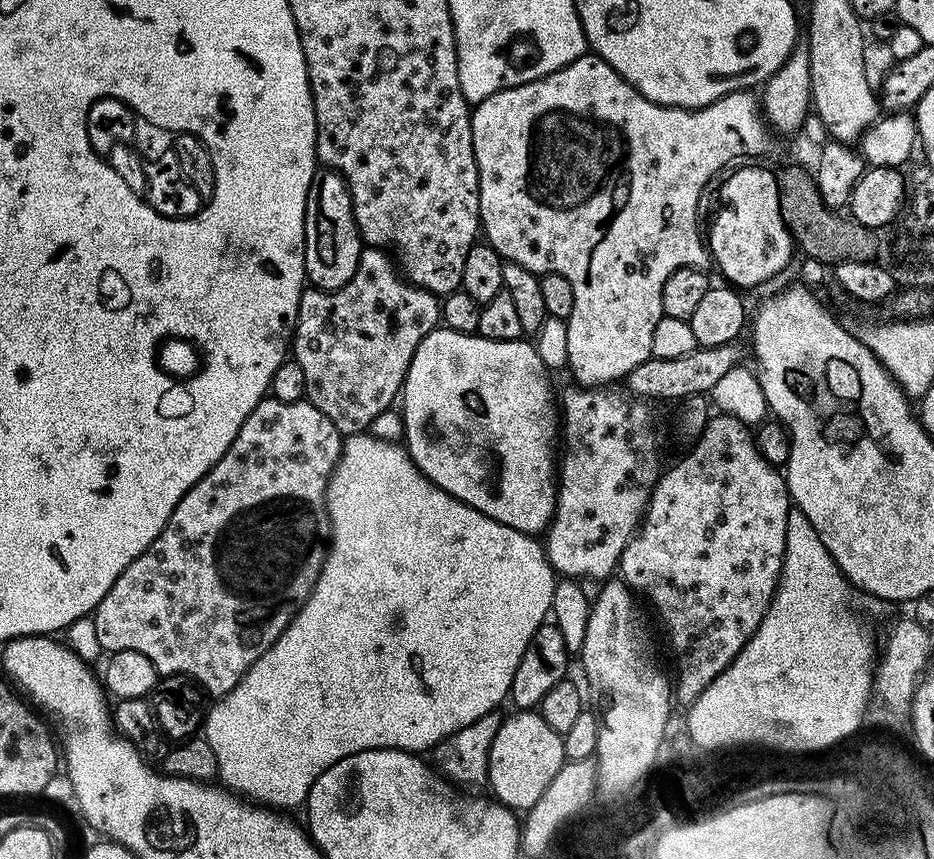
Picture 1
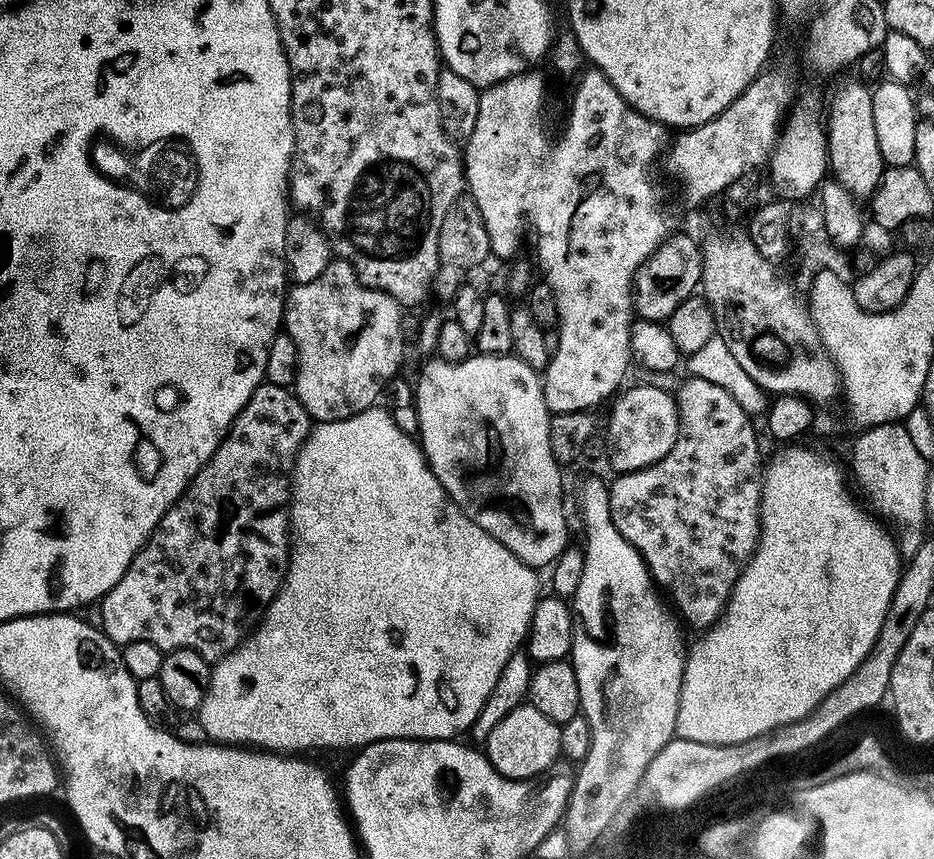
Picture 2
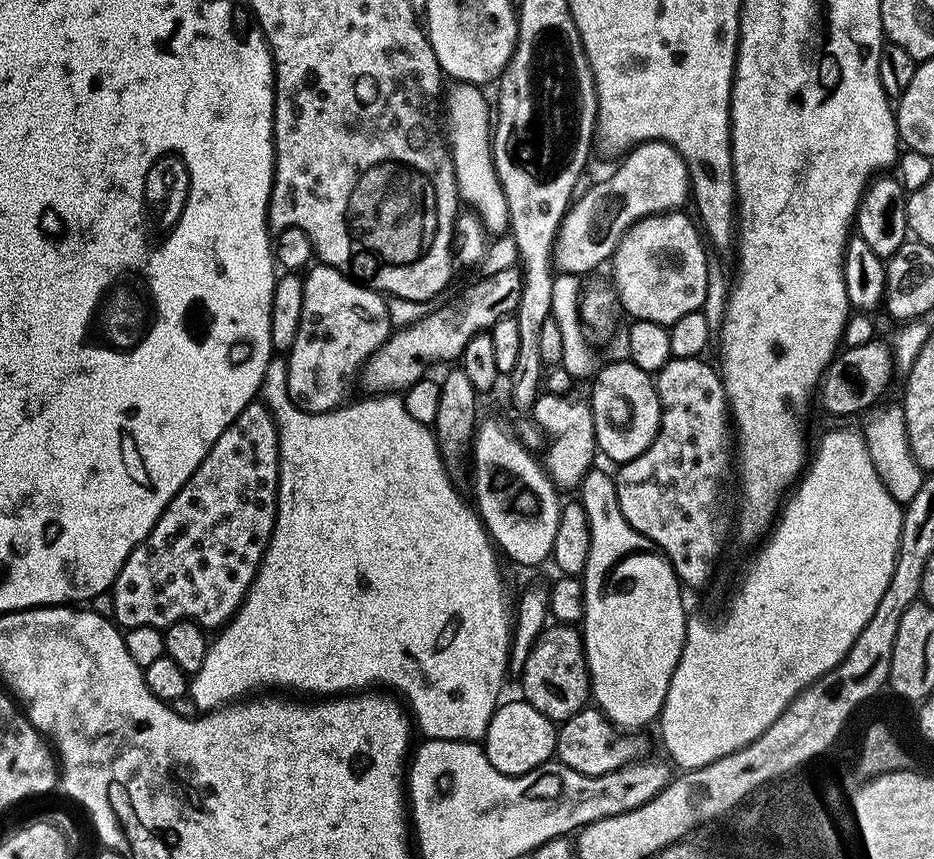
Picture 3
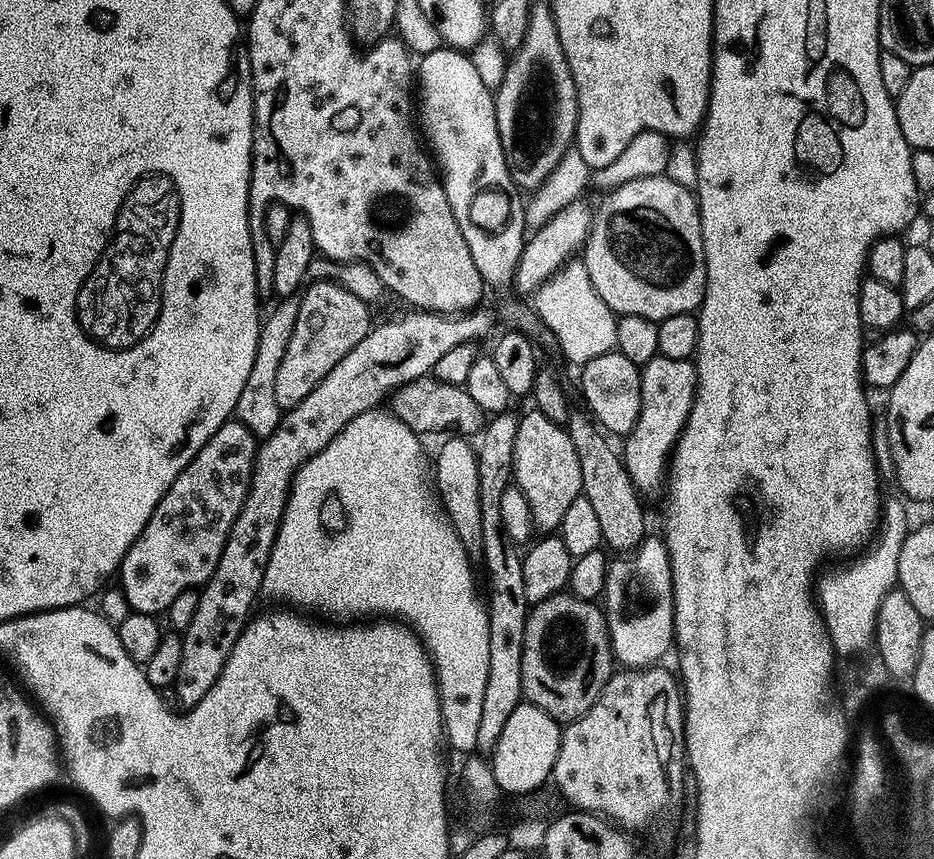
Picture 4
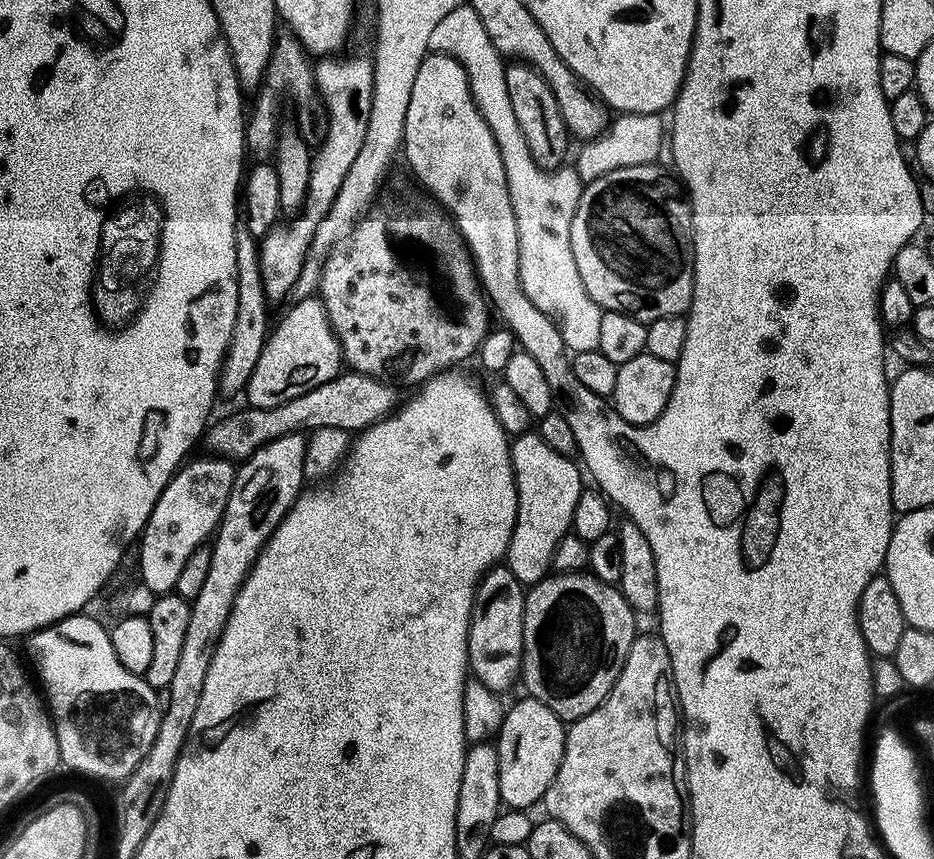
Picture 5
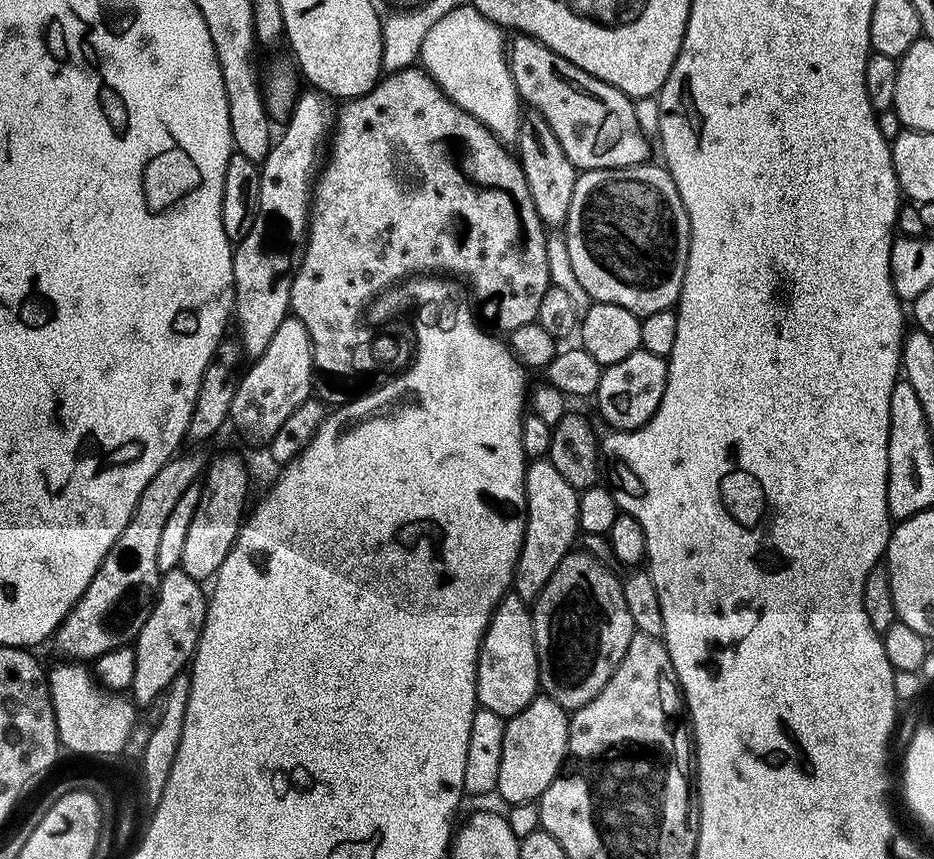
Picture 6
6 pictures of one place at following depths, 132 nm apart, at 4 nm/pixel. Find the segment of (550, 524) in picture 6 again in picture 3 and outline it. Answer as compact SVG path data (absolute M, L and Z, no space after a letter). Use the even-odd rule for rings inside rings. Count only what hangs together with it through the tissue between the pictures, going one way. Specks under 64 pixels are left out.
M540 394L530 409L530 416L536 419L537 426L546 435L552 436L548 449L545 450L544 456L542 455L542 463L552 483L560 490L579 489L584 475L593 467L595 460L592 459L597 459L598 456L591 403L587 399L572 399L571 395Z

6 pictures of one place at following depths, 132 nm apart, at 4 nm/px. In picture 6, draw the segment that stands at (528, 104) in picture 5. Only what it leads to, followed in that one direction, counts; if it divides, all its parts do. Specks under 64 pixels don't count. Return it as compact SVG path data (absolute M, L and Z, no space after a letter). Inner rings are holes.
M528 110L520 117L520 132L516 135L515 143L520 144L518 159L526 182L530 186L530 198L534 198L534 206L538 210L541 220L545 225L563 225L568 218L570 202L574 198L574 186L578 175L558 137L550 128L550 123L540 112Z

